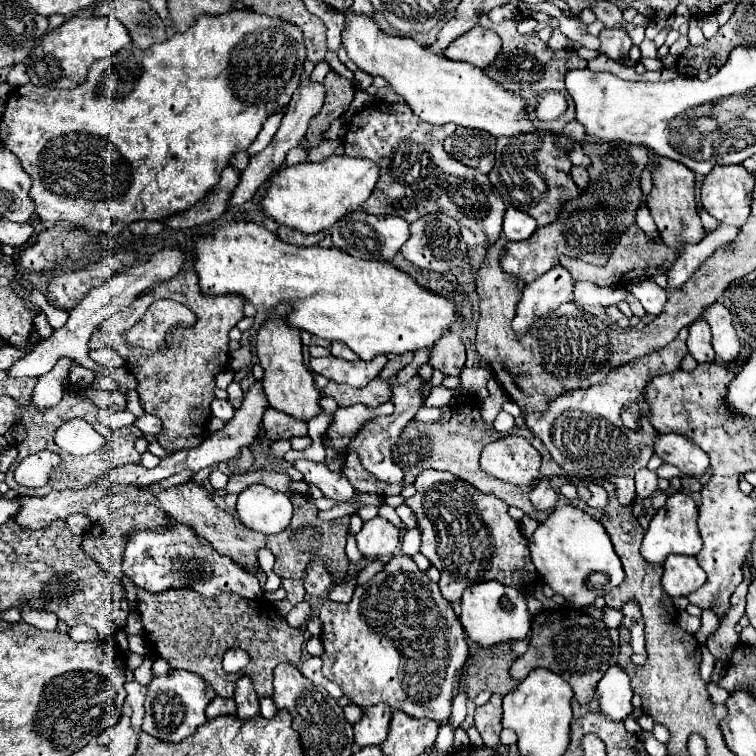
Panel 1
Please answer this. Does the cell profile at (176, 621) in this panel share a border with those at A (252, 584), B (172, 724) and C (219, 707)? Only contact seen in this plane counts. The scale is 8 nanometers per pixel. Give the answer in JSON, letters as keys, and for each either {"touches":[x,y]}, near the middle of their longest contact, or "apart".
{"A":{"touches":[205,595]},"B":{"touches":[201,676]},"C":{"touches":[225,698]}}

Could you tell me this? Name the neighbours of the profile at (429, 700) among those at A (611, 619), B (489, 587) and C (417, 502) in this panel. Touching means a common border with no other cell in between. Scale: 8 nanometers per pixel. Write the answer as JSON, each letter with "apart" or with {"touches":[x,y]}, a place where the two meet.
{"A":"apart","B":{"touches":[463,629]},"C":{"touches":[442,594]}}

